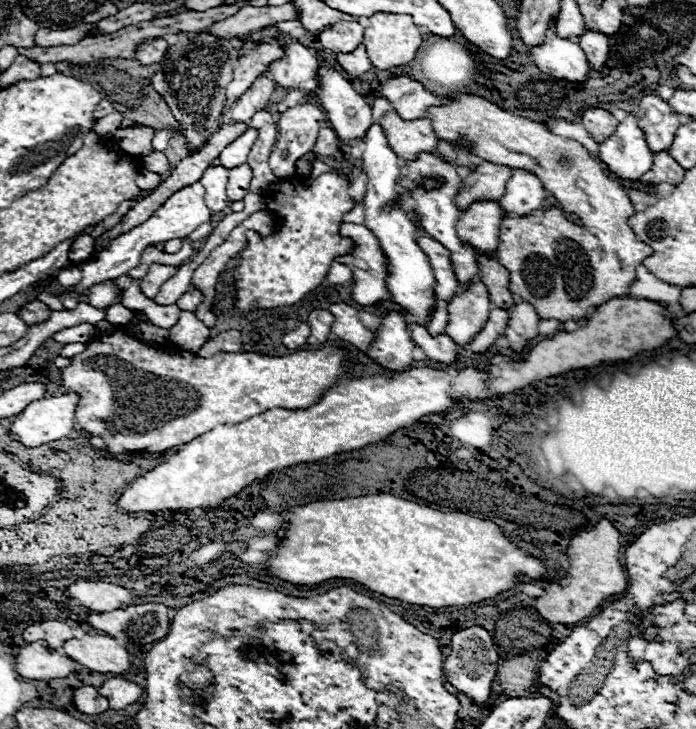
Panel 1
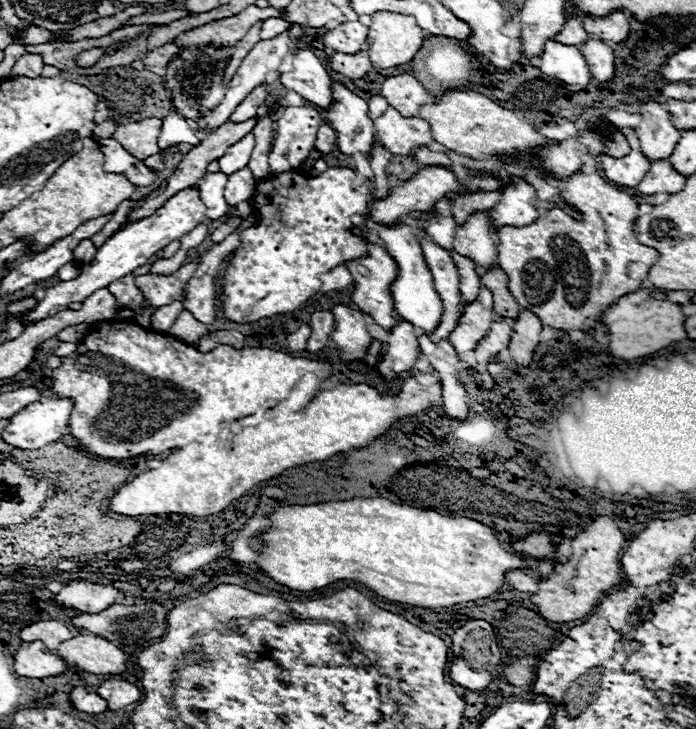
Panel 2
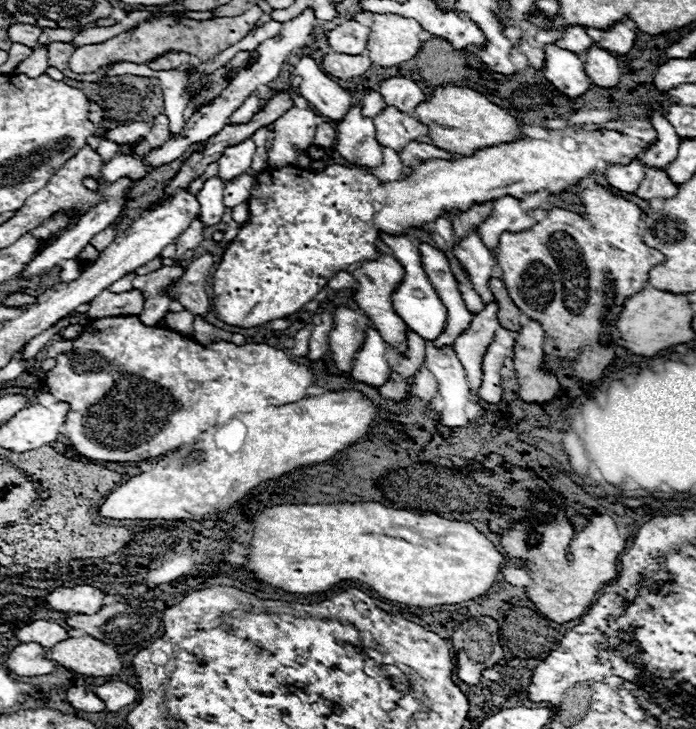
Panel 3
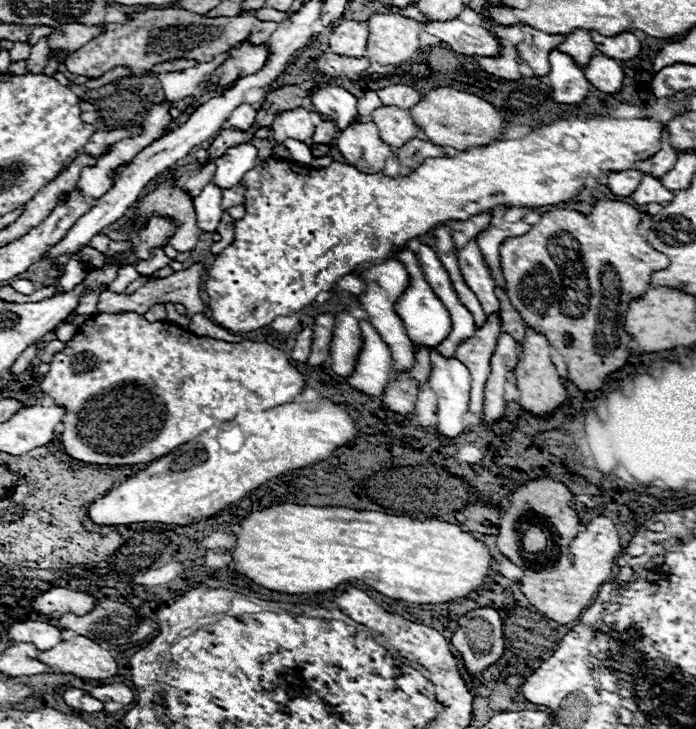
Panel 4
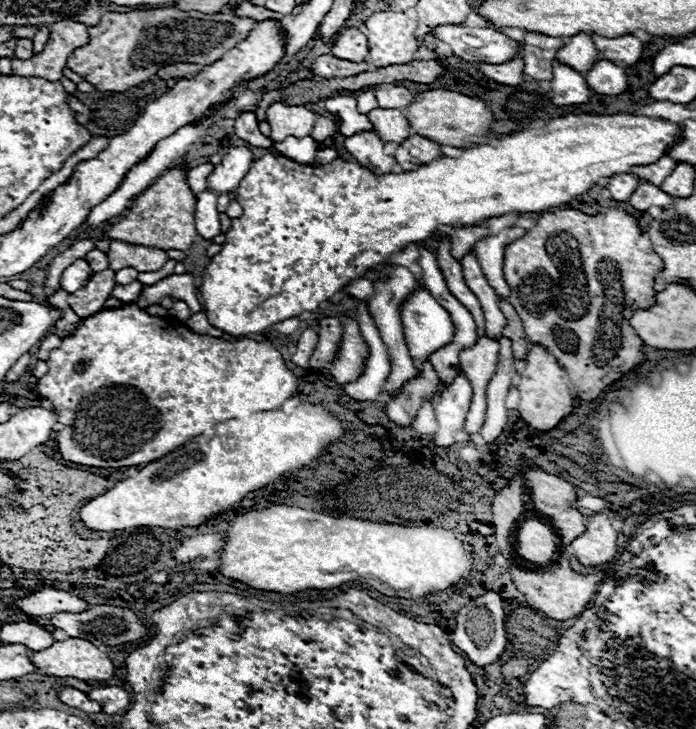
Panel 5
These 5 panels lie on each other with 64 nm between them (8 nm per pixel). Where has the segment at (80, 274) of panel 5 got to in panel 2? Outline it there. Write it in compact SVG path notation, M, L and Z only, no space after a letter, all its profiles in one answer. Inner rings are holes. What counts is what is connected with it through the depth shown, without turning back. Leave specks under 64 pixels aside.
M70 262L70 264L64 264L64 266L62 266L62 272L58 272L56 276L58 276L62 282L68 282L68 280L74 280L78 274L80 274L78 264L76 264L76 262Z

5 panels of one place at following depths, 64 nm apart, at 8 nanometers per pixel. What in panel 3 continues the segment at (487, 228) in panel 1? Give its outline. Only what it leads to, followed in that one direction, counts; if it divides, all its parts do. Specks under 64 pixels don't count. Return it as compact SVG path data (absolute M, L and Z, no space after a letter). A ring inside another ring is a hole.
M478 228L470 230L468 236L456 240L456 244L454 244L454 256L458 260L462 260L460 264L464 264L464 268L470 272L470 278L472 278L476 290L480 292L484 304L490 302L490 300L494 300L494 296L492 296L490 288L486 286L486 282L492 276L500 276L500 268L496 264L494 254L482 242L482 238L478 234Z

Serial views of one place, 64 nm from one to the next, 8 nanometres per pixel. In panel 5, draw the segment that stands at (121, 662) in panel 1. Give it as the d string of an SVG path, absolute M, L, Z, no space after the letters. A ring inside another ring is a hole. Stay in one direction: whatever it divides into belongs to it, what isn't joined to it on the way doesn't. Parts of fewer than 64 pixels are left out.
M68 638L64 642L56 642L48 650L34 652L32 662L38 666L38 674L46 674L46 676L60 676L60 678L72 676L78 680L96 680L96 682L108 680L114 676L114 664L108 658L108 654L82 638Z

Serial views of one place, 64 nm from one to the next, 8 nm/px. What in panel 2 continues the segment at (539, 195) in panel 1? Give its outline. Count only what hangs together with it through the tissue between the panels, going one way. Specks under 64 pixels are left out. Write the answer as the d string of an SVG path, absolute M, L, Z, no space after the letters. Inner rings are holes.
M514 176L512 184L504 190L498 206L490 210L490 218L494 220L494 226L500 228L504 224L510 226L532 224L538 216L538 210L532 204L534 198L536 198L536 188L528 180Z

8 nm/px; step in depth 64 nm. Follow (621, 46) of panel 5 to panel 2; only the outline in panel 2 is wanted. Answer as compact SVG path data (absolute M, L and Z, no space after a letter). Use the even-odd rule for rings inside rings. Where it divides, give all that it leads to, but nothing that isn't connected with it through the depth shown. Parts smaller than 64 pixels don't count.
M614 10L612 14L604 18L594 18L586 16L584 18L584 28L588 34L602 38L604 42L622 42L628 36L628 16L620 10Z

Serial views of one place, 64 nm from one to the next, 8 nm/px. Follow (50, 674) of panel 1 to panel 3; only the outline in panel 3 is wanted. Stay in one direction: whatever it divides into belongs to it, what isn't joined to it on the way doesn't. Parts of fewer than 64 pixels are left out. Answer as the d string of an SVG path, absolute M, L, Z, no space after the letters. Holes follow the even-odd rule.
M26 642L16 646L6 656L6 666L18 674L18 676L44 676L52 674L58 664L52 664L52 660L46 660L46 648L34 642Z

